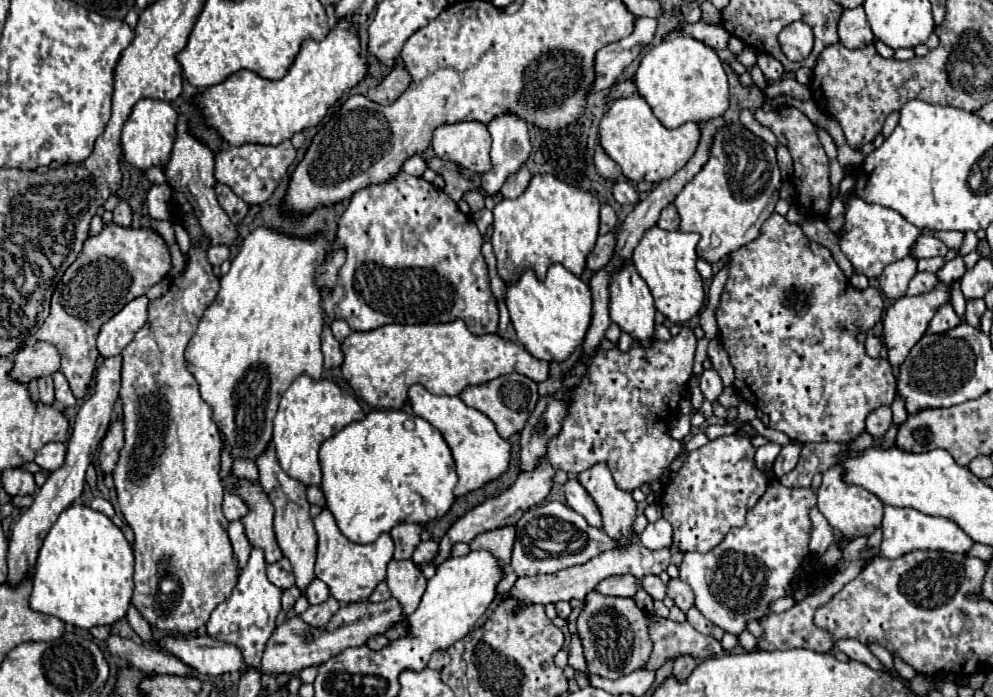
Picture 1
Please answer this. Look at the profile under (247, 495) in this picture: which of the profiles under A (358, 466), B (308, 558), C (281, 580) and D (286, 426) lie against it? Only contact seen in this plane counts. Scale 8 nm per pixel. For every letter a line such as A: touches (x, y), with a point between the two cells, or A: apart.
A: apart
B: touches (273, 517)
C: touches (275, 561)
D: apart

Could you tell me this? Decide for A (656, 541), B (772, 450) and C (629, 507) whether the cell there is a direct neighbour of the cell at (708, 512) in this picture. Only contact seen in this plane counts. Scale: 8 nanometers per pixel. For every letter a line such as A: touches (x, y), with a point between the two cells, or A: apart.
A: touches (671, 528)
B: touches (756, 464)
C: apart

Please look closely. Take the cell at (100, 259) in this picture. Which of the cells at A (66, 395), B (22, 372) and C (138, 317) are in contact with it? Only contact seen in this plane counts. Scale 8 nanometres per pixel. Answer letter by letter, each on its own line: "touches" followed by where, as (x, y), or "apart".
A: touches (69, 385)
B: touches (54, 345)
C: touches (110, 318)

